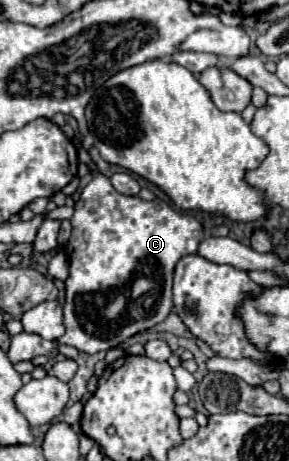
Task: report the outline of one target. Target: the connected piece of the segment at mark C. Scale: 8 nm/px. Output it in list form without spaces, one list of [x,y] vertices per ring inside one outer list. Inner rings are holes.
[[[96,169],[94,171],[94,177],[92,181],[84,187],[84,191],[80,193],[80,201],[76,203],[76,211],[74,211],[74,217],[70,219],[72,221],[72,235],[70,235],[70,241],[68,241],[68,247],[66,247],[66,253],[68,253],[68,259],[70,259],[70,279],[66,281],[66,305],[64,305],[64,319],[66,319],[66,333],[58,339],[60,343],[64,345],[72,345],[76,347],[78,351],[82,353],[98,353],[98,351],[108,351],[112,347],[122,347],[122,343],[136,335],[138,331],[146,331],[158,323],[162,323],[168,313],[172,311],[172,275],[174,275],[174,265],[176,261],[180,261],[180,257],[184,255],[192,255],[196,253],[198,249],[198,243],[204,239],[204,231],[202,231],[202,225],[186,215],[186,213],[180,213],[180,211],[174,211],[166,201],[160,201],[160,199],[154,199],[154,201],[142,201],[140,197],[128,197],[128,195],[122,195],[118,193],[110,179],[102,173],[98,173]]]

